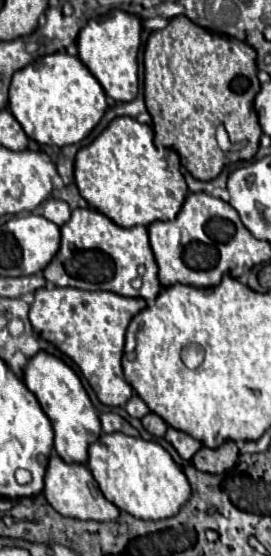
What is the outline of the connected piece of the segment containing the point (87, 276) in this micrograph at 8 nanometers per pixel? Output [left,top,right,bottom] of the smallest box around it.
[43,208,161,304]

